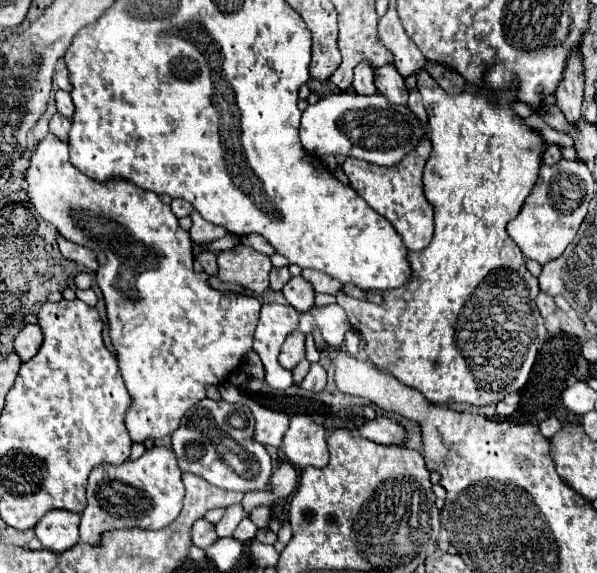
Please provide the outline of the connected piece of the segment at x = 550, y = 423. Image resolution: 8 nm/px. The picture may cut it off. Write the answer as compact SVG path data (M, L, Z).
M550 417L541 423L538 428L544 437L551 439L561 428L561 423L555 417Z

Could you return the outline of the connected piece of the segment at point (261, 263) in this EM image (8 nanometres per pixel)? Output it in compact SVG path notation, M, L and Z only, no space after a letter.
M240 243L228 251L218 253L216 277L226 283L242 285L244 289L260 295L264 289L268 289L270 269L272 263L266 255Z

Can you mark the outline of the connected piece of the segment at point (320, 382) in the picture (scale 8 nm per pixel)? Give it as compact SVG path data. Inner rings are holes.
M312 363L310 371L304 377L304 381L300 383L300 387L308 389L308 391L314 391L314 393L320 393L326 387L326 371L324 371L324 367L320 363Z

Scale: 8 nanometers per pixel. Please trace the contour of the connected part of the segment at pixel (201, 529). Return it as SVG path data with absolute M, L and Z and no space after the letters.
M206 519L196 521L194 527L192 527L192 541L194 541L194 545L198 545L198 547L202 547L202 549L206 549L208 545L216 543L216 541L218 541L216 525L210 523L210 521L206 521Z

